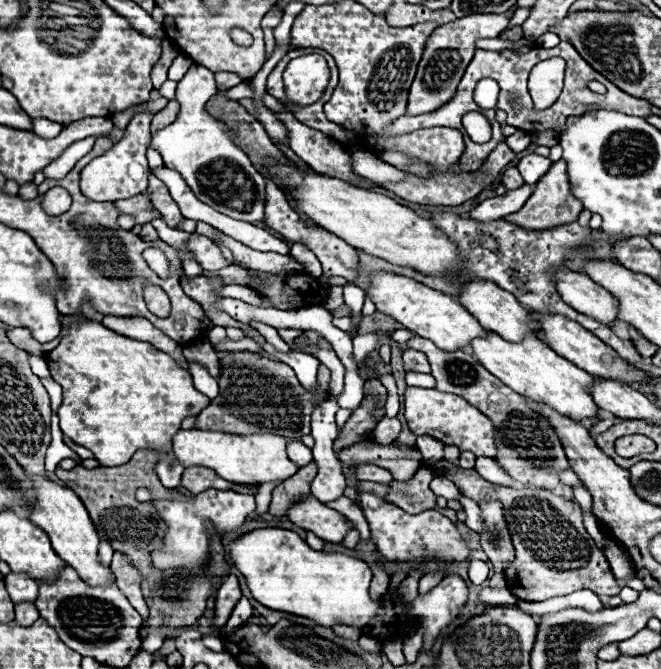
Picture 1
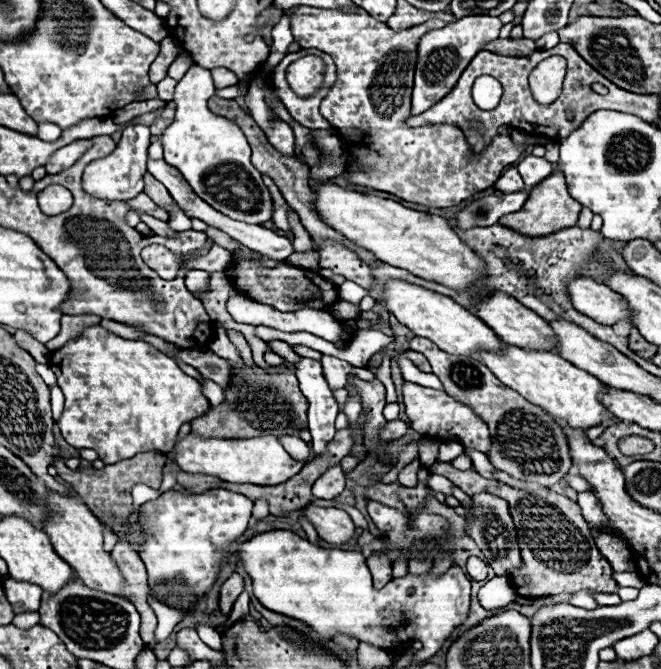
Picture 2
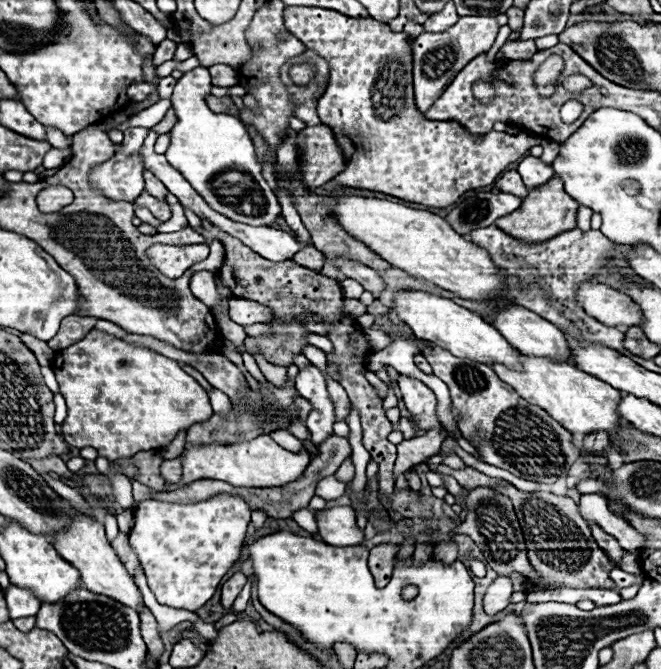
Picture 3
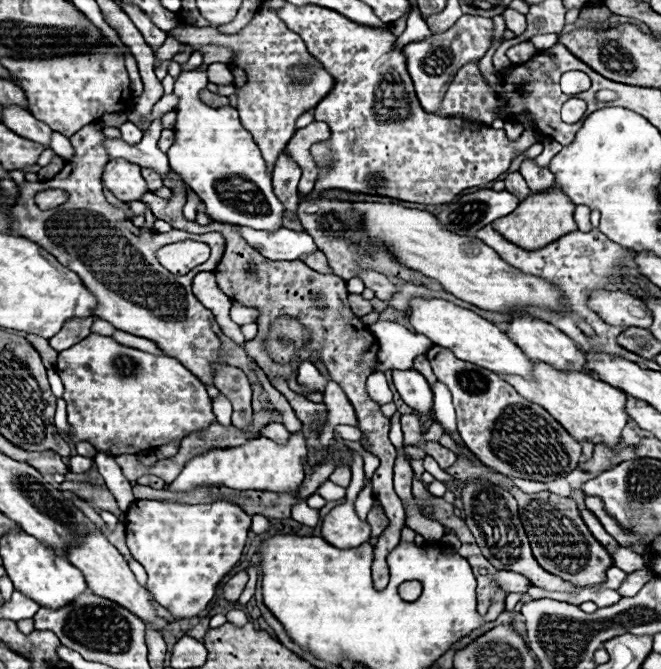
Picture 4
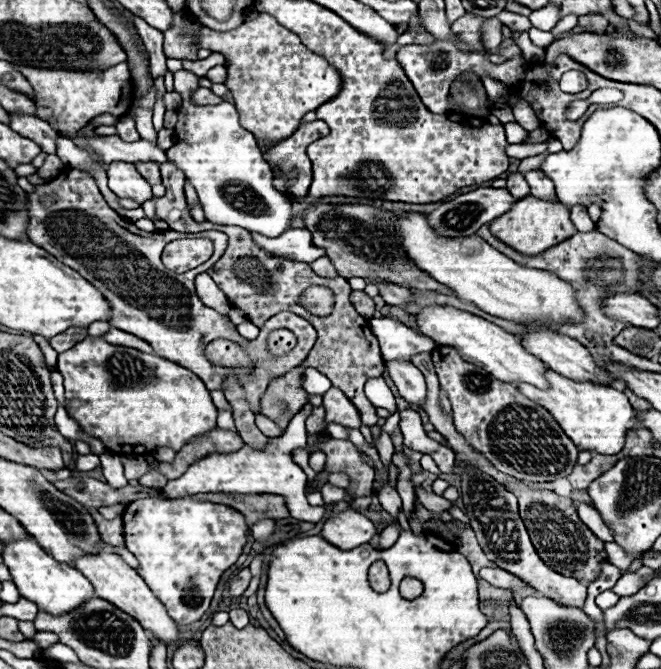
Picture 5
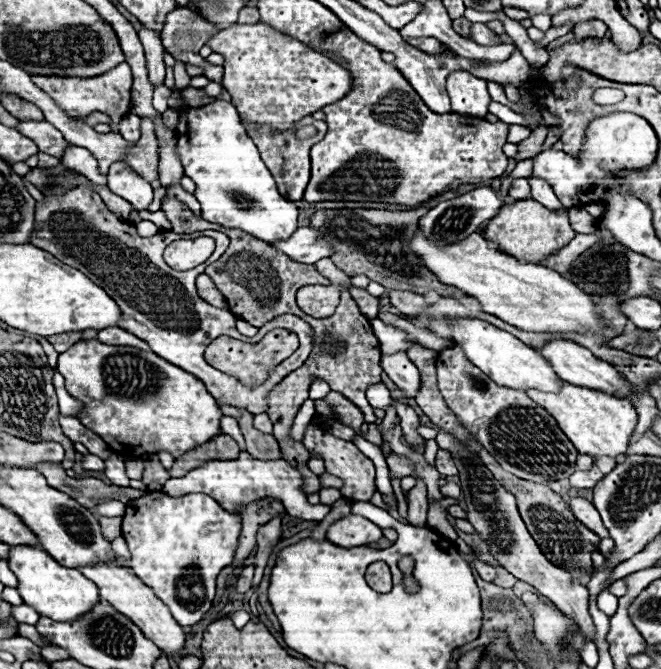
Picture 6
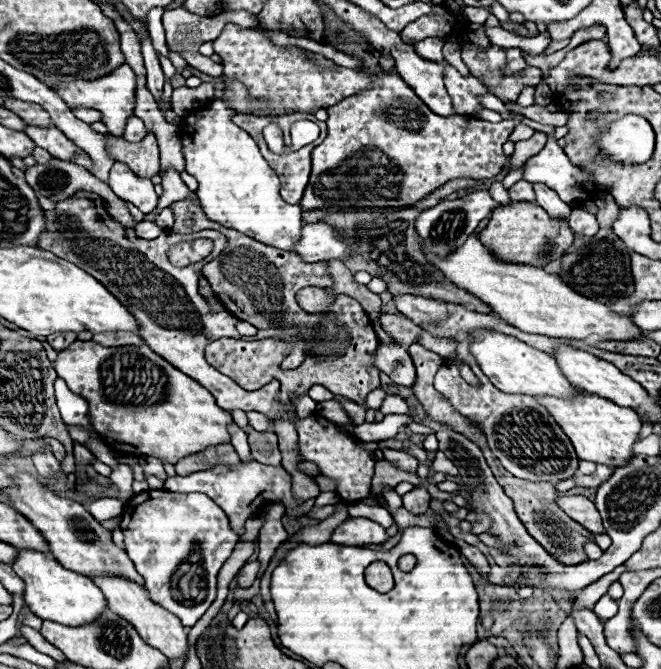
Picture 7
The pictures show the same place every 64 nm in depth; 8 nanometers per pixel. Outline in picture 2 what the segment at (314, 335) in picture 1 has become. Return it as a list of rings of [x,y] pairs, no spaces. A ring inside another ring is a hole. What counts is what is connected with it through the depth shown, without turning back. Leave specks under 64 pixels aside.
[[[322,354],[322,366],[324,366],[324,376],[328,380],[328,386],[332,390],[338,390],[338,388],[344,388],[346,386],[346,378],[348,374],[352,372],[352,366],[336,356],[328,356],[328,354]]]

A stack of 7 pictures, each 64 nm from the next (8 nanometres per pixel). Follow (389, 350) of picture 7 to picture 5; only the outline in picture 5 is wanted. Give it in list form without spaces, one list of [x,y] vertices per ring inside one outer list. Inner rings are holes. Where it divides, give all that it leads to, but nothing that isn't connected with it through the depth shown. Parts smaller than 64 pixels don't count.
[[[386,362],[386,370],[390,372],[390,378],[394,380],[400,396],[406,402],[424,406],[426,382],[416,366],[412,366],[410,362]]]

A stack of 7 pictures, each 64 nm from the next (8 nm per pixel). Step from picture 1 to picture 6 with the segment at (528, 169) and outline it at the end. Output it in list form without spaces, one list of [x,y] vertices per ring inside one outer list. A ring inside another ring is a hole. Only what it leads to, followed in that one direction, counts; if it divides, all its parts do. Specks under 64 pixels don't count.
[[[528,176],[528,182],[532,186],[532,198],[534,200],[538,200],[540,204],[544,204],[550,210],[560,210],[562,208],[560,200],[554,196],[554,190],[548,182],[544,182],[540,178],[532,178],[532,176]]]

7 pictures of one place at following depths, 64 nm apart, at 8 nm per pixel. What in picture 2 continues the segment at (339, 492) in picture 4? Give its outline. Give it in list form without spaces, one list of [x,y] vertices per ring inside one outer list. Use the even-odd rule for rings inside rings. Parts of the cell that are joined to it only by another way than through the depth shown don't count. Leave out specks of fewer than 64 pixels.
[[[338,464],[328,468],[312,486],[314,498],[322,498],[322,500],[328,500],[342,490],[344,490],[344,472]]]

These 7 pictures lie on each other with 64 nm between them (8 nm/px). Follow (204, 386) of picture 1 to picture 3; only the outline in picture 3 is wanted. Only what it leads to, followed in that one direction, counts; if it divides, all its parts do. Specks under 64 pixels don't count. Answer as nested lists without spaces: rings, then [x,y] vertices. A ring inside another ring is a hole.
[[[212,388],[212,390],[208,392],[208,396],[210,396],[210,402],[212,402],[214,412],[220,412],[220,414],[226,418],[228,412],[230,412],[230,400],[228,400],[228,396],[226,396],[224,392],[216,390],[216,388]]]

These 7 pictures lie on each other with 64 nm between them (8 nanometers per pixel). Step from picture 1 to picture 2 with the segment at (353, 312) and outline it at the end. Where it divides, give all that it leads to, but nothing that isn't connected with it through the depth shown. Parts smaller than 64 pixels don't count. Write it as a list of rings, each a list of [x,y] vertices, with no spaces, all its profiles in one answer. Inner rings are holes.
[[[348,280],[338,290],[340,290],[340,298],[354,304],[354,306],[360,306],[360,300],[368,294],[362,286],[356,286],[354,282],[348,282]]]

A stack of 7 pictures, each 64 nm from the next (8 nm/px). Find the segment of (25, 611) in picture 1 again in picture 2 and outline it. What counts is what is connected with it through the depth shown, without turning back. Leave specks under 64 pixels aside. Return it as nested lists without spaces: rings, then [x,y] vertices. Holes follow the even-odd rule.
[[[22,612],[22,614],[16,614],[14,624],[18,628],[32,628],[34,624],[38,624],[38,620],[40,620],[40,616],[36,612]]]

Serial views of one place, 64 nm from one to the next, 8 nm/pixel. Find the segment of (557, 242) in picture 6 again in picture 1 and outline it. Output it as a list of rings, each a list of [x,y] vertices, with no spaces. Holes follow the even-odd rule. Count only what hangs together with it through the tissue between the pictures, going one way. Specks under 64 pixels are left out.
[[[558,160],[558,162],[552,162],[552,166],[544,174],[544,178],[540,178],[536,182],[534,192],[528,198],[528,202],[522,206],[522,210],[518,210],[516,214],[508,214],[508,218],[504,218],[504,220],[518,224],[522,228],[528,228],[528,230],[548,230],[552,226],[576,222],[580,212],[582,212],[582,202],[578,198],[574,198],[570,192],[570,184],[568,184],[568,176],[566,176],[566,162]]]

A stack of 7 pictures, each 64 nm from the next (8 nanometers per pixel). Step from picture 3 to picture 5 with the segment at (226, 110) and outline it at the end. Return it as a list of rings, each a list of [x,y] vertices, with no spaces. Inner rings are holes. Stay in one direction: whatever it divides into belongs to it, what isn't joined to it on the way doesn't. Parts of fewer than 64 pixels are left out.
[[[198,88],[196,92],[194,92],[194,102],[198,104],[204,104],[204,106],[208,106],[208,104],[216,104],[216,102],[222,102],[222,98],[220,96],[216,96],[216,94],[212,94],[212,90],[208,90],[208,88]]]

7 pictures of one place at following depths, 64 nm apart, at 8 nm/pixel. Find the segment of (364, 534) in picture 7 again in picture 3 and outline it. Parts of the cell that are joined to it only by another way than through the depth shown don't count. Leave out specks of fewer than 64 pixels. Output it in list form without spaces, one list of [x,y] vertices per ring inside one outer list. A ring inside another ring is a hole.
[[[352,506],[314,510],[314,514],[318,522],[318,534],[326,544],[356,546],[364,540],[364,532],[356,526],[356,516]]]

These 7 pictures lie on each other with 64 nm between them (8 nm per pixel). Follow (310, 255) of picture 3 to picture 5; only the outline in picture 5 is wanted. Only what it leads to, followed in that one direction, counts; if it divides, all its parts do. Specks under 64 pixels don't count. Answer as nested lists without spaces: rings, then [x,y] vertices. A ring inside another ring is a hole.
[[[320,256],[318,260],[314,260],[314,262],[310,262],[310,266],[320,274],[320,276],[328,276],[328,278],[334,278],[334,276],[338,276],[338,272],[334,270],[334,266],[332,266],[332,262],[326,258],[326,256]]]

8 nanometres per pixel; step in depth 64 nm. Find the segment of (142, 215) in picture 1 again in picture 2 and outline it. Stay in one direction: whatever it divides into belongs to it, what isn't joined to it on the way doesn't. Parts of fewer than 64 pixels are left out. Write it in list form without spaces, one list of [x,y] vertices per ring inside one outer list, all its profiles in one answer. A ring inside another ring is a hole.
[[[144,192],[138,194],[132,200],[128,200],[128,206],[138,212],[138,214],[148,214],[148,216],[154,216],[158,220],[168,220],[168,214],[162,210],[162,208],[157,208],[156,204],[148,197]]]

